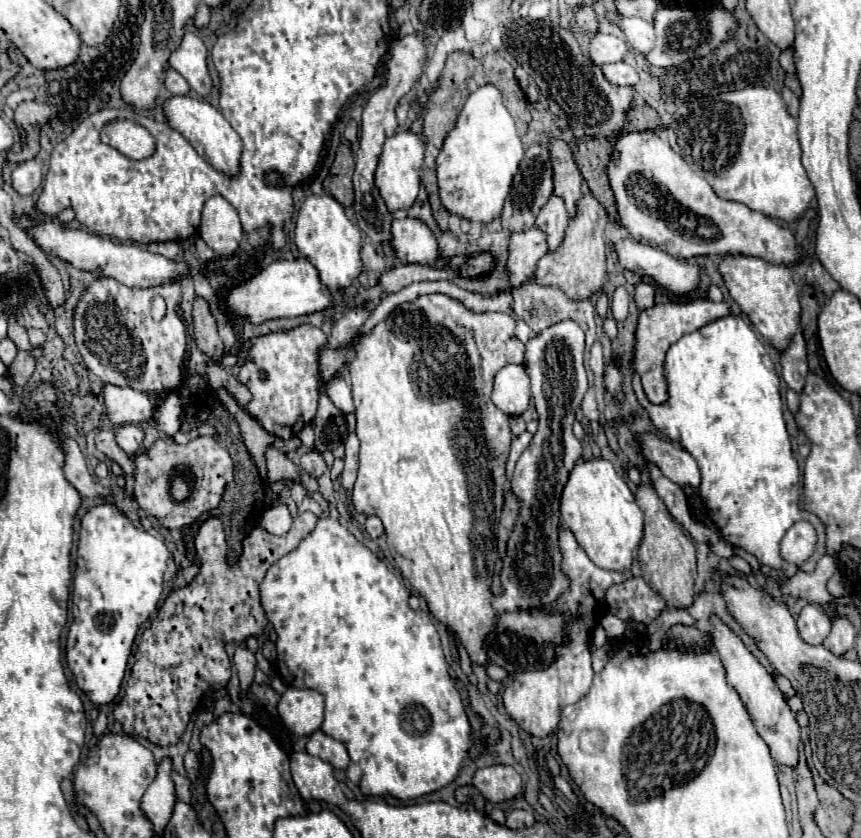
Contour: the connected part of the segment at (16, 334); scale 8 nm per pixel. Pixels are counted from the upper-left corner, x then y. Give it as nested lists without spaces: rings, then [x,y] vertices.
[[[9,314],[9,338],[15,342],[15,346],[17,346],[19,350],[27,350],[27,352],[33,350],[31,342],[27,340],[27,332],[25,332],[25,328],[19,326],[19,324],[15,322],[15,318],[11,318],[11,314]]]

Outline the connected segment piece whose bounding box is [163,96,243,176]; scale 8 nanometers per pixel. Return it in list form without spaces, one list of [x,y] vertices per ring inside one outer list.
[[[173,96],[163,104],[163,112],[169,118],[171,128],[175,128],[181,136],[185,136],[185,140],[195,148],[195,152],[201,158],[205,158],[215,170],[223,172],[225,176],[239,174],[243,142],[217,108],[213,108],[205,100],[197,100],[197,98],[189,98],[189,96]]]

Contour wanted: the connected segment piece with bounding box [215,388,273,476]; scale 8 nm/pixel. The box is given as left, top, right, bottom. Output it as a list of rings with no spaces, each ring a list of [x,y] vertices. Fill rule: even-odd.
[[[217,388],[215,394],[223,402],[223,406],[231,412],[231,416],[237,420],[237,424],[241,428],[243,442],[245,442],[245,446],[247,446],[247,450],[249,450],[249,454],[251,454],[259,474],[265,476],[267,474],[267,468],[265,468],[265,448],[273,442],[273,436],[269,432],[265,432],[265,428],[255,418],[251,418],[243,408],[239,408],[235,398],[225,388]]]

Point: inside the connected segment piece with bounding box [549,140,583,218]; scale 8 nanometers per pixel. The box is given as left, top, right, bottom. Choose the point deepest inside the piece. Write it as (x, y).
(568, 181)

